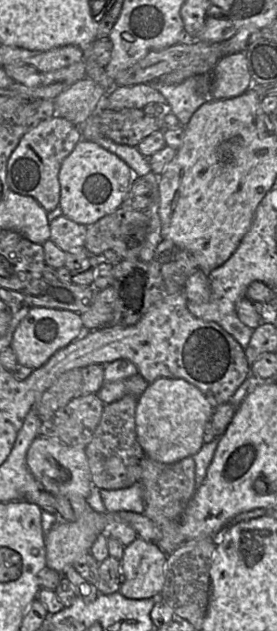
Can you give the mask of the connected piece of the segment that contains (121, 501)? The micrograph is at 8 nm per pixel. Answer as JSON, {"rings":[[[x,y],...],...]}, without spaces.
{"rings":[[[137,481],[131,487],[116,490],[100,490],[100,496],[107,512],[144,512],[144,487]]]}

